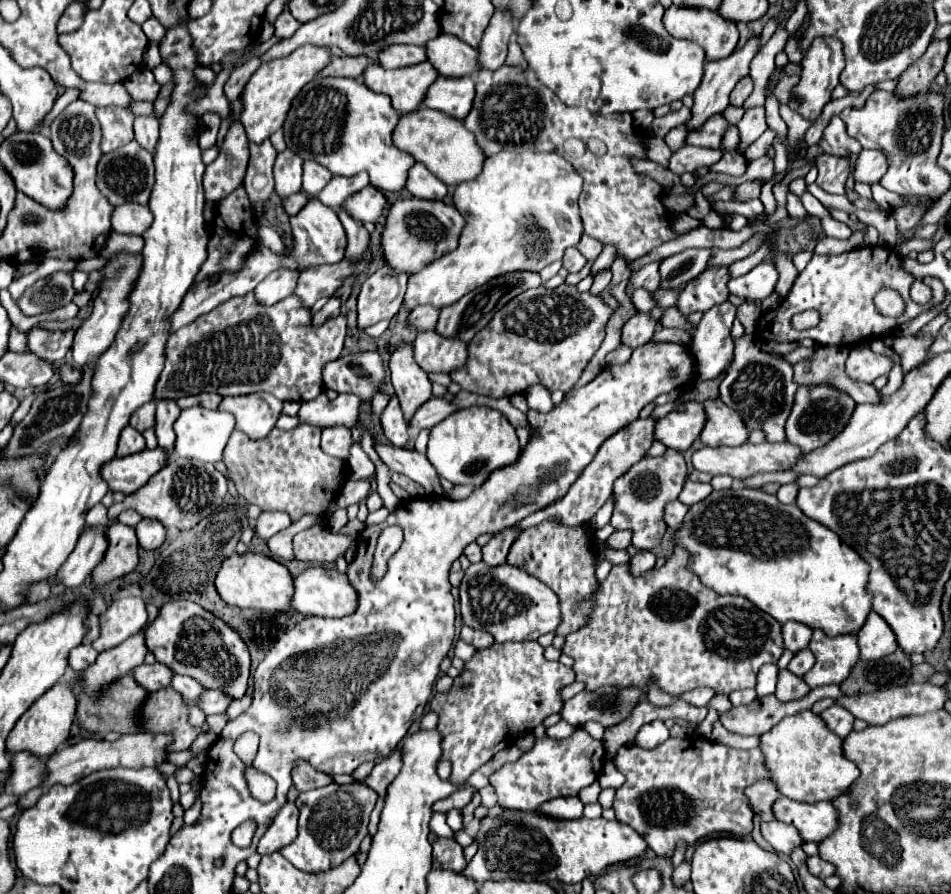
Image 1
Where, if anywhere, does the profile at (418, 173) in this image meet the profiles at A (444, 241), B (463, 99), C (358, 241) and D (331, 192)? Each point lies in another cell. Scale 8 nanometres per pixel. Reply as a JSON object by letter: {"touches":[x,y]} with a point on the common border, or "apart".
{"A":{"touches":[426,198]},"B":"apart","C":"apart","D":"apart"}

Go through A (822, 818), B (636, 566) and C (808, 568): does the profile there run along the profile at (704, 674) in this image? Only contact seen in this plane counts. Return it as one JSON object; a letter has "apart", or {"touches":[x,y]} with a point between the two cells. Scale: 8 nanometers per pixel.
{"A":"apart","B":{"touches":[637,575]},"C":{"touches":[724,594]}}

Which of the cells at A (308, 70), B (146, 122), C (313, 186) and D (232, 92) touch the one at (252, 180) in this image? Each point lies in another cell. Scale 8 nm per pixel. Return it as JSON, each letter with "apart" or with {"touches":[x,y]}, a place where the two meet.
{"A":{"touches":[259,142]},"B":"apart","C":"apart","D":"apart"}

